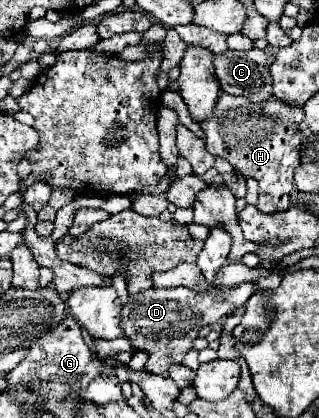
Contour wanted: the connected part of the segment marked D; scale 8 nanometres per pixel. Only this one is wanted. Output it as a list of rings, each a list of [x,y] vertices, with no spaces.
[[[240,284],[224,292],[192,292],[188,288],[170,288],[170,290],[144,290],[130,294],[128,302],[122,306],[122,334],[132,342],[136,352],[148,352],[148,362],[144,370],[160,376],[168,376],[172,364],[182,364],[188,350],[192,350],[194,340],[202,326],[216,324],[230,310],[238,310],[254,294],[254,284]]]

